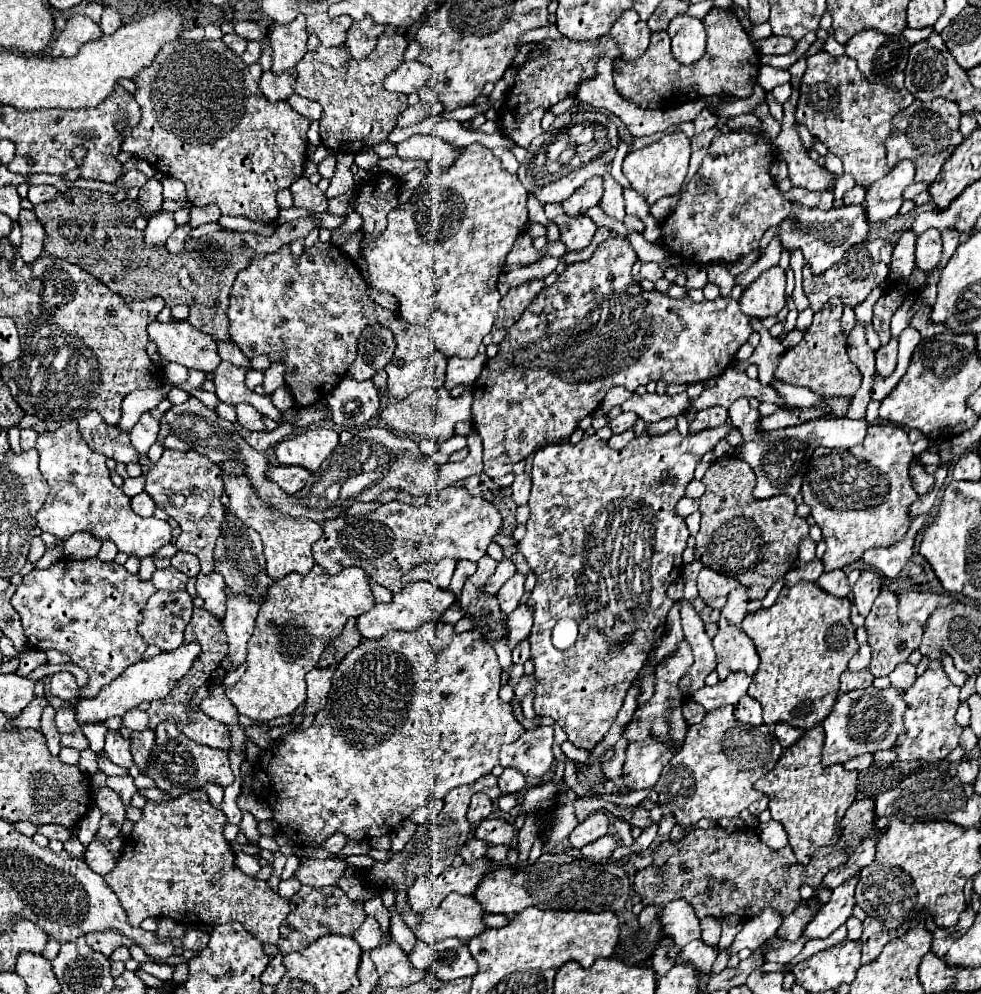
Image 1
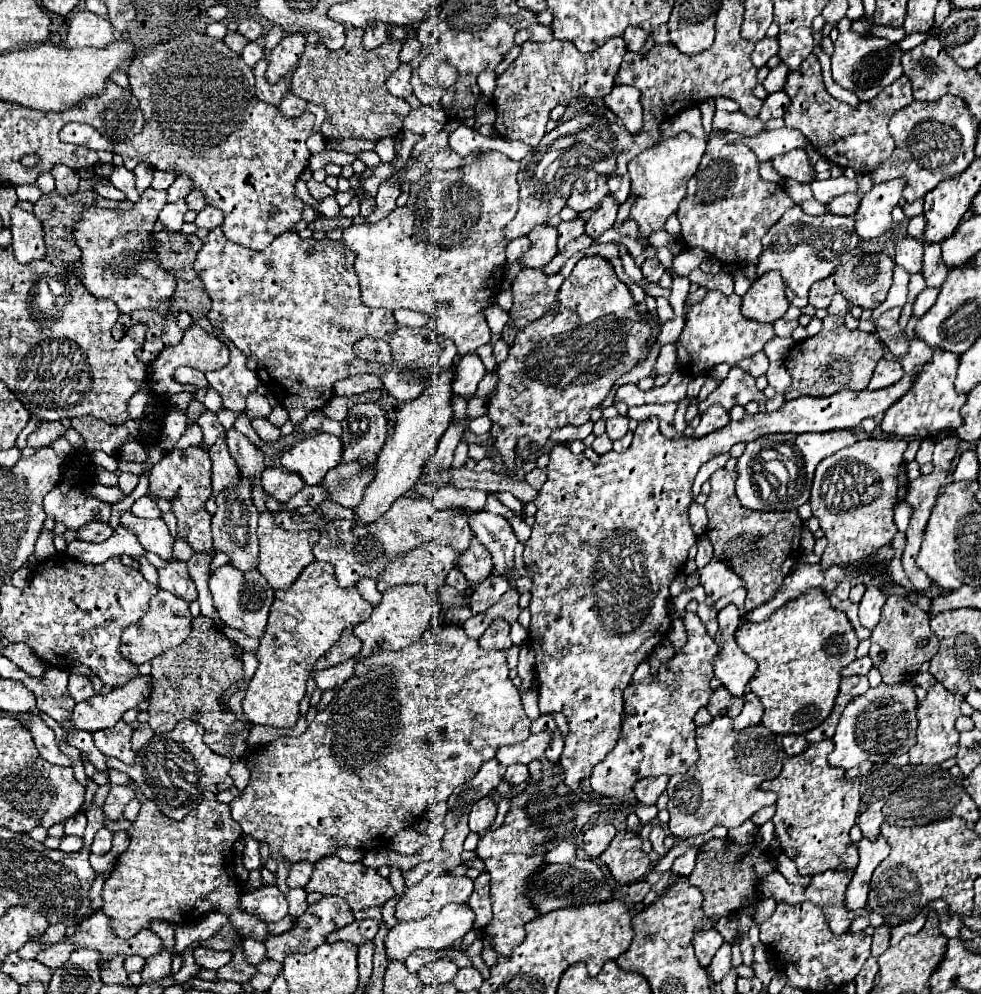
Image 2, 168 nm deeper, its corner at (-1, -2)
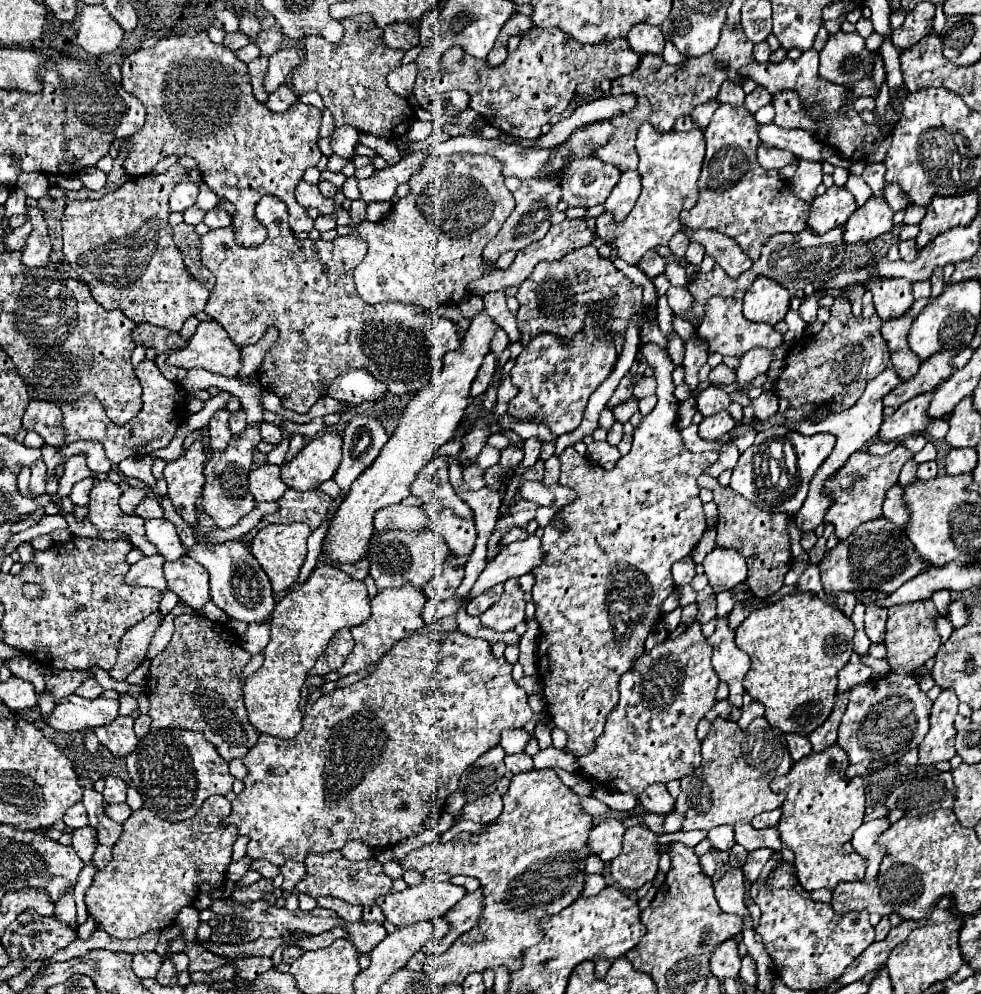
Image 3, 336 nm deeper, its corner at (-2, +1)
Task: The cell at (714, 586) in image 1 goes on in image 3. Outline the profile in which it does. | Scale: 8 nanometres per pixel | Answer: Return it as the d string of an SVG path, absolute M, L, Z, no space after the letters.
M714 548L704 558L704 574L708 576L708 584L718 594L746 580L746 560L738 550Z

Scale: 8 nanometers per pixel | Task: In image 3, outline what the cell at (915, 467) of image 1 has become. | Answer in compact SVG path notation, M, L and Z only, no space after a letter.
M938 590L938 592L934 592L934 594L932 594L932 602L936 604L936 610L938 610L942 616L946 616L948 604L950 604L950 592L948 592L948 590Z

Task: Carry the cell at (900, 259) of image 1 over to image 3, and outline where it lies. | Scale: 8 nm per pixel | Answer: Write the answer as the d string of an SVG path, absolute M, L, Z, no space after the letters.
M902 240L900 242L900 258L906 262L912 262L918 258L918 248L914 240Z

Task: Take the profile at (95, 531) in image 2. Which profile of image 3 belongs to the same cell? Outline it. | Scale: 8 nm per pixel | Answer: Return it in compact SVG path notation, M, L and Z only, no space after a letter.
M96 480L92 492L90 492L90 512L88 520L100 530L118 530L130 538L130 542L144 552L144 556L156 554L156 548L148 544L144 536L144 520L140 516L128 516L120 512L118 498L120 488L110 480Z

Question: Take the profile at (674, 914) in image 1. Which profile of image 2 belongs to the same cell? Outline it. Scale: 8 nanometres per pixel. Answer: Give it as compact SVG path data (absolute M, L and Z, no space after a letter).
M711 929L711 931L705 931L705 933L699 933L695 935L695 955L699 959L699 963L703 967L709 967L711 965L711 959L715 957L715 951L723 945L723 937L719 935L719 931Z

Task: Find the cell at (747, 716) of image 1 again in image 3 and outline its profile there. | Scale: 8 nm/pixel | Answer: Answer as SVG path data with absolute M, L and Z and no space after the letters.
M746 694L744 696L744 706L742 706L742 716L738 720L738 726L740 728L746 728L758 716L764 716L764 706L760 702L756 702L750 694Z

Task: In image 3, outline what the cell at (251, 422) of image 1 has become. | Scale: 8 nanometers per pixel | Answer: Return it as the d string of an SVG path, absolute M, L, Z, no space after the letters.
M264 422L264 424L260 426L260 436L262 436L262 440L272 442L272 444L280 444L280 440L282 440L280 430L278 430L274 424L268 424L268 422Z

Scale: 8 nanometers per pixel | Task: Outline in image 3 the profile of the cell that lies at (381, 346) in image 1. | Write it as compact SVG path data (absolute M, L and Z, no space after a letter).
M348 370L330 384L328 394L340 402L358 406L362 402L382 398L386 394L386 386L366 370Z

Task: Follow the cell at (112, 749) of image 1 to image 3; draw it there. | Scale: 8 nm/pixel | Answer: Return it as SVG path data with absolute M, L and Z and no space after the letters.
M118 716L112 724L94 728L92 732L98 736L100 744L106 746L114 756L128 756L138 744L132 724L132 716Z

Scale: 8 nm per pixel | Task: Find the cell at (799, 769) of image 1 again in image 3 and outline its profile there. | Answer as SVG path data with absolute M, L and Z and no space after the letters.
M832 744L822 752L812 752L794 762L786 776L776 776L770 784L774 792L786 794L782 818L776 828L782 844L796 854L796 878L806 890L834 890L842 880L854 882L864 878L864 858L850 844L854 830L864 818L864 784L860 776L848 778L846 768L846 752L838 744Z

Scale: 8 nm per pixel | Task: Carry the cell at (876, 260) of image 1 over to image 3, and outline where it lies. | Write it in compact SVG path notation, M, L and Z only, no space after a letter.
M870 276L864 284L864 290L872 292L876 312L882 320L890 320L902 316L910 310L912 298L912 282L904 278L880 278Z

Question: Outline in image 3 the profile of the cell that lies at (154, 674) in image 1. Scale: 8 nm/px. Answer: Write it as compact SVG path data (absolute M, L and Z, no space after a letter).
M76 694L56 704L52 716L46 720L58 732L82 732L84 728L96 728L112 724L118 716L118 700L106 698L80 698Z

